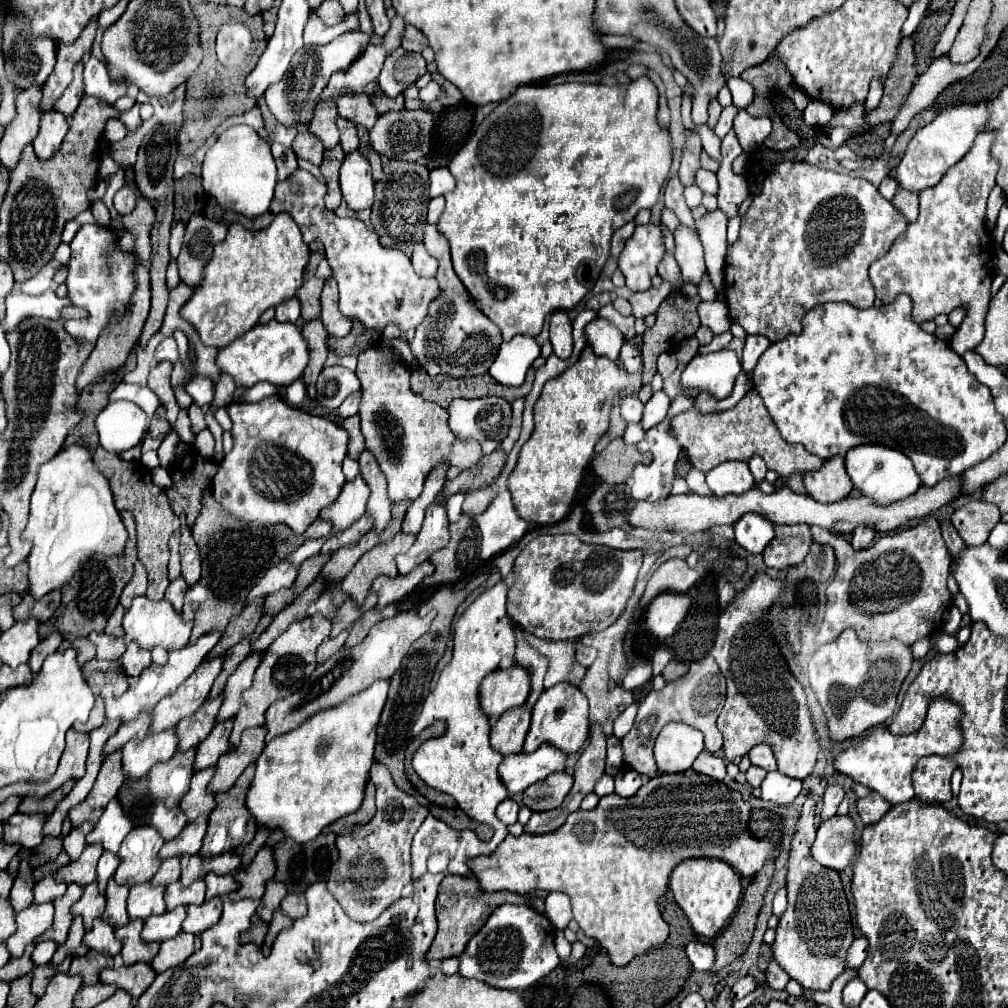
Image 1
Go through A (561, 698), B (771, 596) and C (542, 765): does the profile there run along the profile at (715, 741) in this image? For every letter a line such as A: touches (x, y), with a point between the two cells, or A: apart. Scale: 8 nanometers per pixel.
A: apart
B: touches (724, 700)
C: apart

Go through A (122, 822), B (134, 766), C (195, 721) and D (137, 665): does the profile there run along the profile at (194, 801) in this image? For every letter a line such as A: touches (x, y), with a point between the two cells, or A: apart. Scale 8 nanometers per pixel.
A: apart
B: apart
C: apart
D: apart

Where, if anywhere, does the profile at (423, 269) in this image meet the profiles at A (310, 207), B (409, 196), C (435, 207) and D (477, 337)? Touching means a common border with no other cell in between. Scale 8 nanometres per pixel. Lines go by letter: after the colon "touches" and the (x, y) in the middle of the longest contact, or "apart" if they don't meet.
A: touches (416, 272)
B: touches (413, 248)
C: apart
D: touches (433, 256)

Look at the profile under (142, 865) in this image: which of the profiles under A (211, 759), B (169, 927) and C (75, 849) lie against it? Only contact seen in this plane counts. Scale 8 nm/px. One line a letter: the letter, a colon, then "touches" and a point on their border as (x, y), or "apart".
A: apart
B: apart
C: apart

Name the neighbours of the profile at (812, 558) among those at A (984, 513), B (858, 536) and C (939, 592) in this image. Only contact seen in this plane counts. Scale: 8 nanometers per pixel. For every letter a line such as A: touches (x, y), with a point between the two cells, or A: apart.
A: apart
B: apart
C: touches (834, 556)

